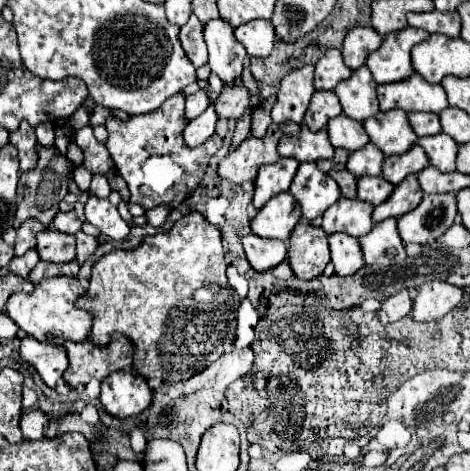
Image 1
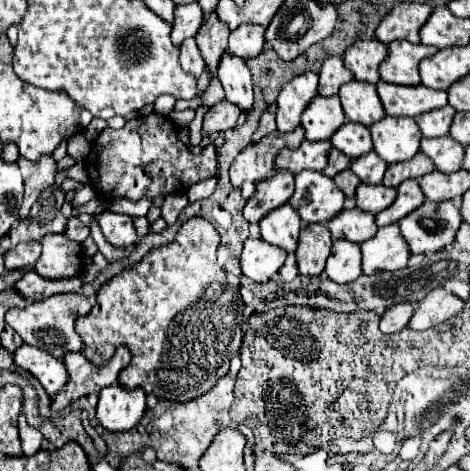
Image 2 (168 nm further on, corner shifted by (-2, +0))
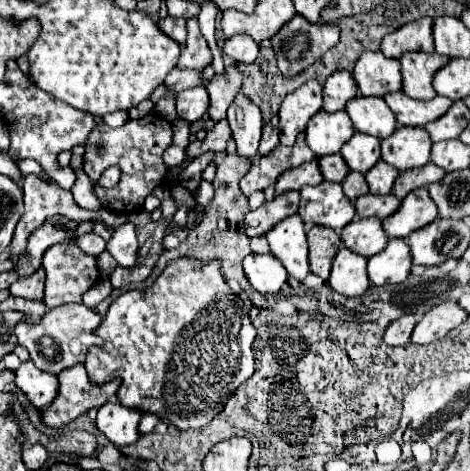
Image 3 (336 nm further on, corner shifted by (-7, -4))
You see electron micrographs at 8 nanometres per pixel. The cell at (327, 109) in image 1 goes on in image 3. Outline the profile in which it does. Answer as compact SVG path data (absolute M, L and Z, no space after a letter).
M321 110L309 120L305 134L307 146L311 146L317 156L325 156L339 152L343 144L355 134L355 130L345 110L335 114L327 114L325 110Z

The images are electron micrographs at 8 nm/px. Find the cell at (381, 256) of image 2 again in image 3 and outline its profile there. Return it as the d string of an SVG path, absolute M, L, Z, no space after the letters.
M403 238L389 240L387 248L367 262L369 278L375 286L401 284L411 272L411 252Z

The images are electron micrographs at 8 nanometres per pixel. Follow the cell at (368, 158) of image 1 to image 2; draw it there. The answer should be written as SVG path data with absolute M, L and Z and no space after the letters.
M370 150L368 154L356 158L350 168L362 182L366 182L366 184L380 184L388 164L382 158L378 158L378 154L374 150Z

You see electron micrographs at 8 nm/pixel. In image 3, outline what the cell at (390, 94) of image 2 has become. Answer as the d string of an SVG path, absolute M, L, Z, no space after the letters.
M403 92L387 94L385 102L395 114L399 126L425 126L427 122L441 118L453 104L443 96L435 96L433 100L413 100Z

